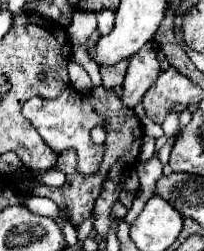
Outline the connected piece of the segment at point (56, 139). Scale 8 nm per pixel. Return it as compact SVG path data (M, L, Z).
M66 87L60 97L56 99L42 99L32 97L22 107L24 117L34 125L34 129L40 133L40 137L50 145L52 151L60 153L68 149L76 149L78 153L78 173L96 173L102 157L104 157L104 145L96 145L90 137L90 131L94 127L106 127L106 119L96 113L96 109L90 105L88 95L82 91L76 91L74 87Z

